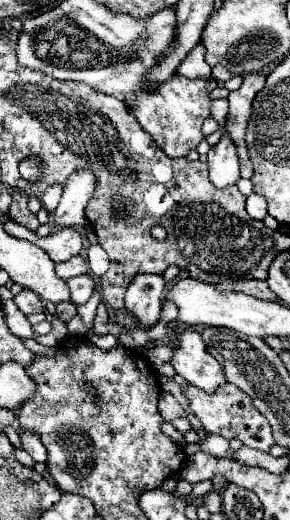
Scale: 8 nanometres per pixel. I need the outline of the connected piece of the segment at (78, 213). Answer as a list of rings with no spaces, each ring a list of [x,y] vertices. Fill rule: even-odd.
[[[79,170],[77,174],[73,174],[63,188],[63,196],[57,210],[53,212],[55,226],[77,226],[79,230],[83,230],[87,226],[83,210],[91,200],[93,190],[95,190],[95,176],[91,172]]]

